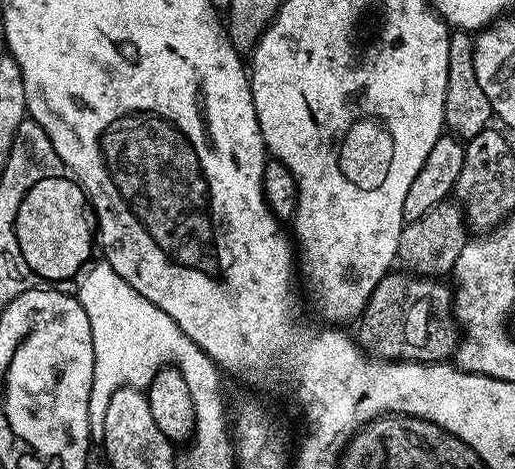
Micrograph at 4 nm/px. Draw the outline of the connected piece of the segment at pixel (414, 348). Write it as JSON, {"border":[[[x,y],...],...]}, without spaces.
{"border":[[[389,272],[373,288],[367,306],[358,319],[357,341],[366,353],[393,362],[447,362],[454,355],[455,347],[461,341],[461,327],[455,321],[453,309],[453,290],[446,281],[435,276],[420,276],[410,272],[395,274]]]}

